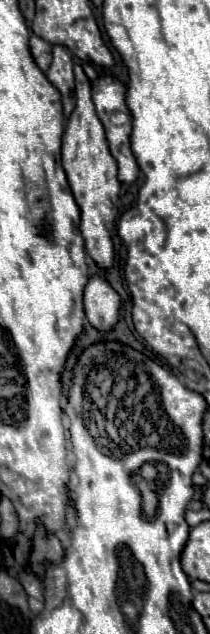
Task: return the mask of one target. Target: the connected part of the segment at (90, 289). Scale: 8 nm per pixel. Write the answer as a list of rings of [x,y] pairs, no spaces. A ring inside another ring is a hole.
[[[90,276],[84,288],[84,312],[94,328],[110,330],[118,320],[120,296],[104,276]]]

